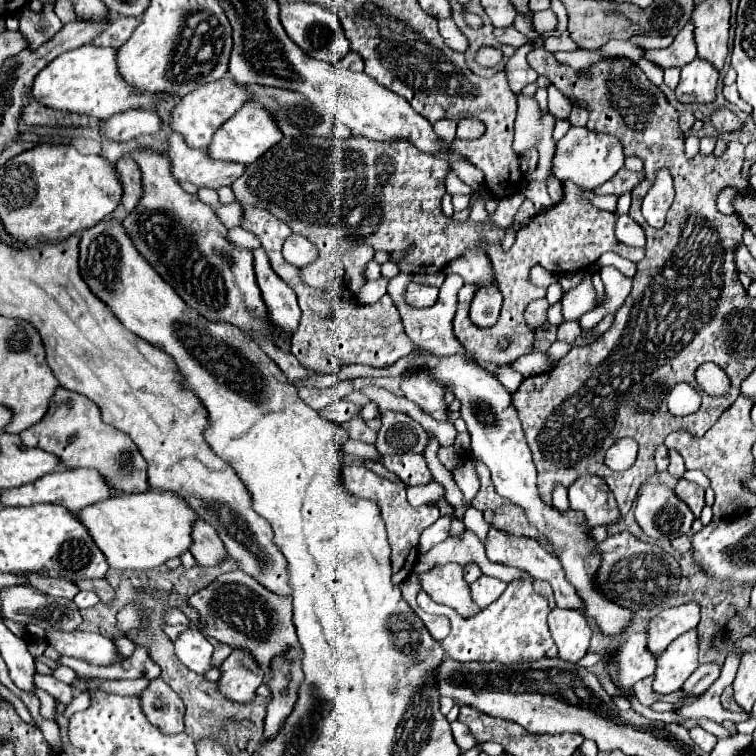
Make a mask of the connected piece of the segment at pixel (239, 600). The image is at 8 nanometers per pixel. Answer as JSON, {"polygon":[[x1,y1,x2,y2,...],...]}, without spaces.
{"polygon":[[240,569,216,577,188,601,198,609,202,623,206,625,204,635,218,639,232,649,244,649,262,669,268,669,278,655,298,647,298,637,292,623,292,599,268,591]]}

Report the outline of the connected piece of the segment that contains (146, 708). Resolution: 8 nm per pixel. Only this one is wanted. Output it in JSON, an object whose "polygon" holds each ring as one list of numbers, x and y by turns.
{"polygon":[[154,679,138,695,142,703,142,713,146,719,166,735,184,731,184,705,182,699,162,681]]}

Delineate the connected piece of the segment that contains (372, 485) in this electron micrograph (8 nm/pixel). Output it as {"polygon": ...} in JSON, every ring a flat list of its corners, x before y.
{"polygon":[[344,465,340,473,340,483,346,487,348,493,360,499,370,499,376,501,380,507,380,515,386,525,388,533,388,543,390,543,390,561,392,561,392,583,398,585,402,583,414,569,414,563,418,559,418,539,426,527,430,527,438,517,438,507,436,505,422,505,422,507,412,507,406,501,406,491,404,485,398,485,394,481,382,479,374,471,362,467,362,465]]}

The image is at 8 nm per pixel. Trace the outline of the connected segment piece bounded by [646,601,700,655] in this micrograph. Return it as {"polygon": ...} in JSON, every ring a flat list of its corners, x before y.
{"polygon":[[694,601,678,605,678,607,662,609,656,617,650,619,650,623,646,627,648,651,652,651,654,655,662,653,662,649,666,649,666,645,670,645,670,641,674,641,682,633,694,629,698,625,698,621,700,621,700,607]]}

